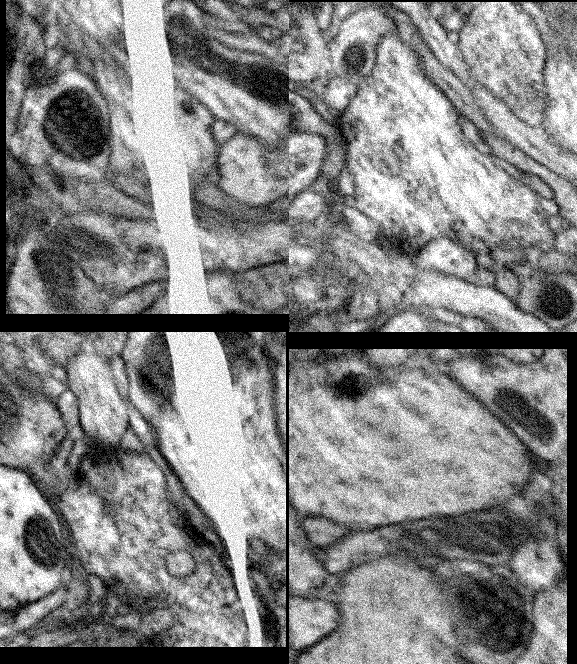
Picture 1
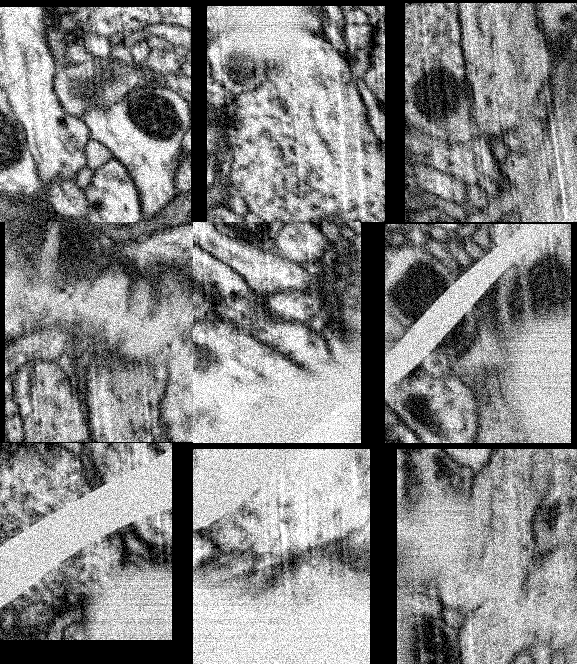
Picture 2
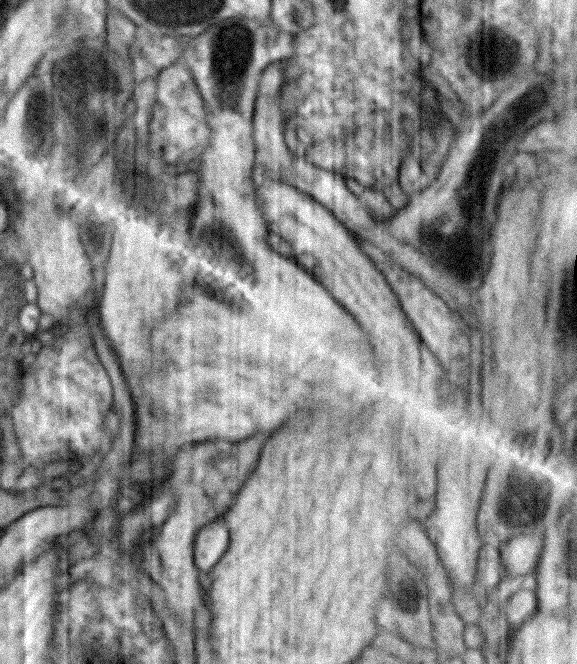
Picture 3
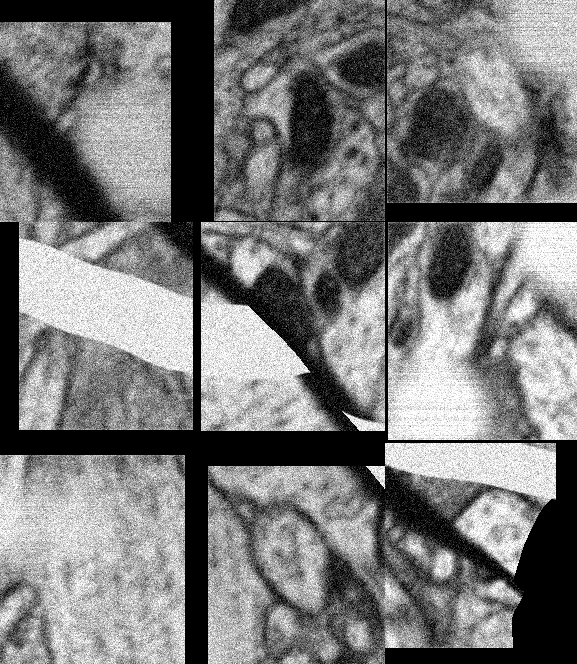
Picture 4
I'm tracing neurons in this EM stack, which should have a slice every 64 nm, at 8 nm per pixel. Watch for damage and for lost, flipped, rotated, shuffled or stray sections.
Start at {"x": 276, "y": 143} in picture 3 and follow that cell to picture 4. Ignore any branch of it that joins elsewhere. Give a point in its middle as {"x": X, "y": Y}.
{"x": 263, "y": 161}

